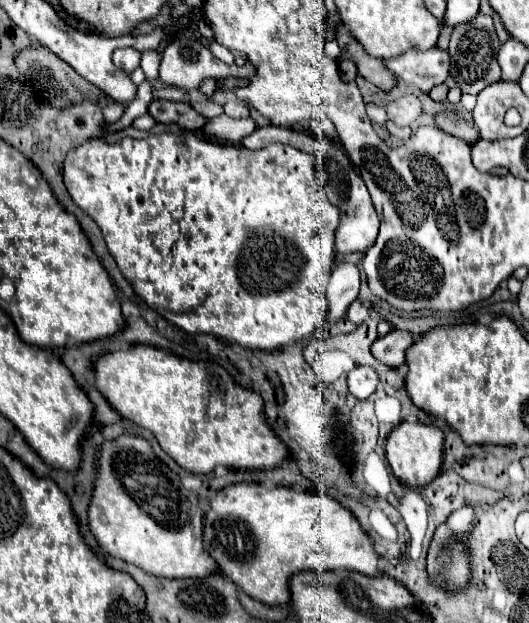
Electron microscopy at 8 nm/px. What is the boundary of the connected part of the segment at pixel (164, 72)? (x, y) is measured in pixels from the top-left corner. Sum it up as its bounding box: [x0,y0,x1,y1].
[160,36,254,92]

